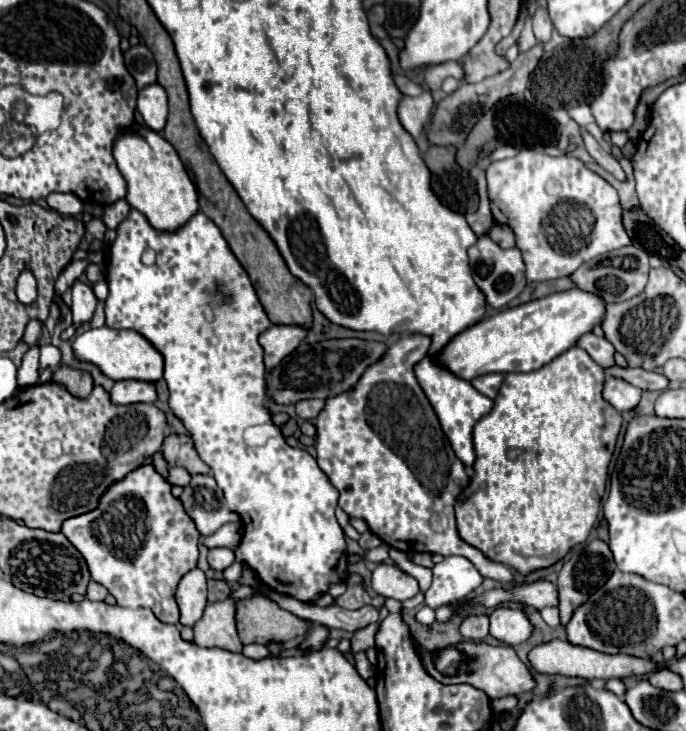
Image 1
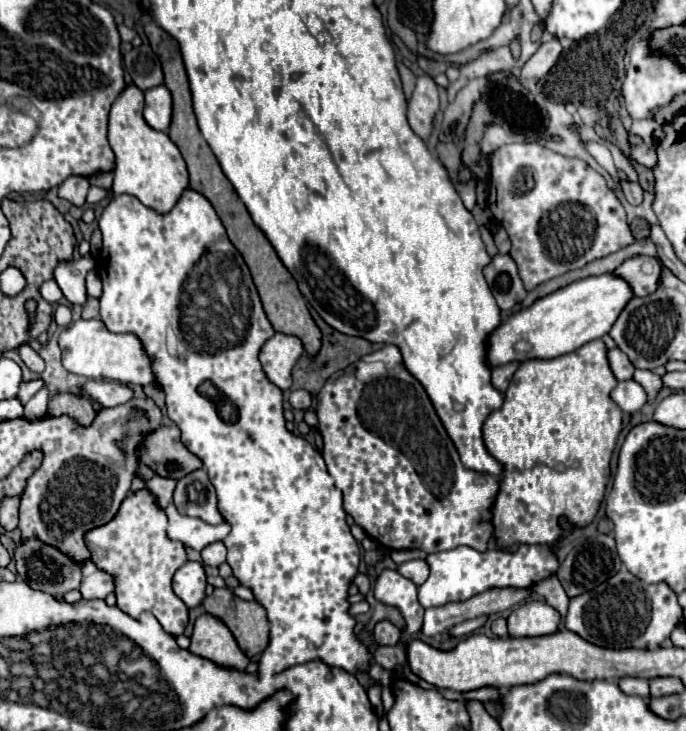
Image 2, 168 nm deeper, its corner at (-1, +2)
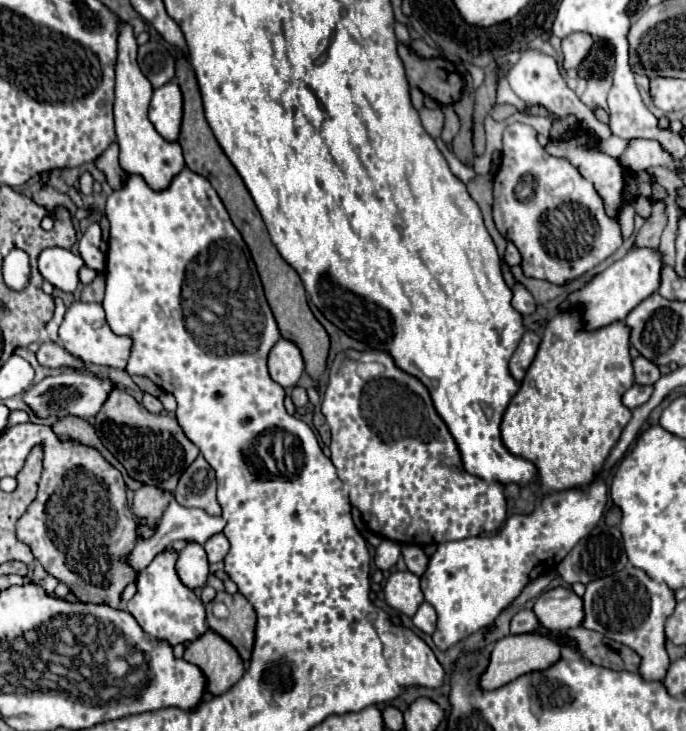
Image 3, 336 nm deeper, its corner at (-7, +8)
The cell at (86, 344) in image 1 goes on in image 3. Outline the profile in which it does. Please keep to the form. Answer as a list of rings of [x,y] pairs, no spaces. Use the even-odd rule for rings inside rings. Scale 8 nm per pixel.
[[[74,300],[70,308],[64,314],[64,322],[60,324],[60,344],[74,356],[82,358],[86,364],[100,364],[100,366],[112,366],[112,368],[126,368],[126,360],[130,356],[132,340],[126,336],[116,336],[106,318],[102,304],[84,304],[80,300]]]

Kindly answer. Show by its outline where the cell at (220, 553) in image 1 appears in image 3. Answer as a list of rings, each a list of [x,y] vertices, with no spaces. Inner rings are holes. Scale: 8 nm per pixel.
[[[214,534],[212,538],[208,538],[204,542],[204,550],[208,554],[208,562],[220,562],[220,560],[224,560],[228,548],[230,548],[230,542],[226,540],[224,534]]]

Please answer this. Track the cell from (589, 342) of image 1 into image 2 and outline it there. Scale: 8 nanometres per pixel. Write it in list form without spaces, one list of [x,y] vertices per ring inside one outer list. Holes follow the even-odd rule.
[[[610,348],[606,352],[606,358],[610,362],[610,368],[616,376],[616,380],[630,380],[634,366],[628,362],[628,356],[620,348]]]

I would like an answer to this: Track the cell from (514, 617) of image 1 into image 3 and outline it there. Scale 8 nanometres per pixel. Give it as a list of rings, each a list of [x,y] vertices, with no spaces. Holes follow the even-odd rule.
[[[552,588],[548,592],[542,592],[534,602],[534,612],[538,620],[542,620],[542,626],[546,626],[552,632],[564,632],[566,628],[576,628],[584,620],[584,602],[578,594],[574,594],[570,588]]]

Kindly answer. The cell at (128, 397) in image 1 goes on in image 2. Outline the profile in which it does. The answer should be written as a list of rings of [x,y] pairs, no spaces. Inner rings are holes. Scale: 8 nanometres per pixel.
[[[90,380],[84,386],[84,392],[92,398],[96,398],[100,402],[100,406],[110,408],[110,406],[118,406],[124,404],[128,400],[134,398],[134,392],[120,384],[120,382],[104,382],[104,380]]]

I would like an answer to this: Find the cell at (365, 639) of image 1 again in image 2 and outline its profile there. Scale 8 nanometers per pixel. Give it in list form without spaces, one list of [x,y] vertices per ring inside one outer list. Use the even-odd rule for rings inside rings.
[[[380,620],[374,626],[374,638],[380,646],[396,646],[400,640],[400,628],[396,628],[390,620]]]

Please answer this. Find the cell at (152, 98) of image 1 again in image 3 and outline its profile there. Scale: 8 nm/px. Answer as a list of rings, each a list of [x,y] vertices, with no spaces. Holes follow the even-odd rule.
[[[176,82],[154,90],[150,100],[150,120],[164,140],[178,140],[182,124],[182,92]]]

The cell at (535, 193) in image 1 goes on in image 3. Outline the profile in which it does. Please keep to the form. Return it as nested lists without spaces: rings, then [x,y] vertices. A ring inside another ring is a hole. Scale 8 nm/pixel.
[[[514,122],[510,124],[506,130],[504,130],[504,148],[502,148],[502,166],[500,170],[496,172],[494,176],[494,208],[492,208],[492,216],[494,216],[494,224],[498,228],[498,232],[510,242],[516,244],[516,248],[520,250],[522,254],[522,270],[526,276],[530,278],[540,278],[540,280],[548,280],[552,284],[568,284],[568,282],[574,282],[574,280],[580,280],[586,272],[590,272],[592,268],[596,268],[598,264],[602,264],[608,256],[612,256],[620,246],[622,246],[622,234],[620,234],[620,224],[616,220],[610,220],[602,208],[602,198],[598,196],[598,192],[594,190],[594,186],[568,162],[568,160],[562,160],[562,158],[554,158],[554,156],[548,156],[548,152],[542,148],[542,144],[538,144],[536,140],[536,130],[532,126],[526,126],[526,124],[520,124],[520,122]]]

